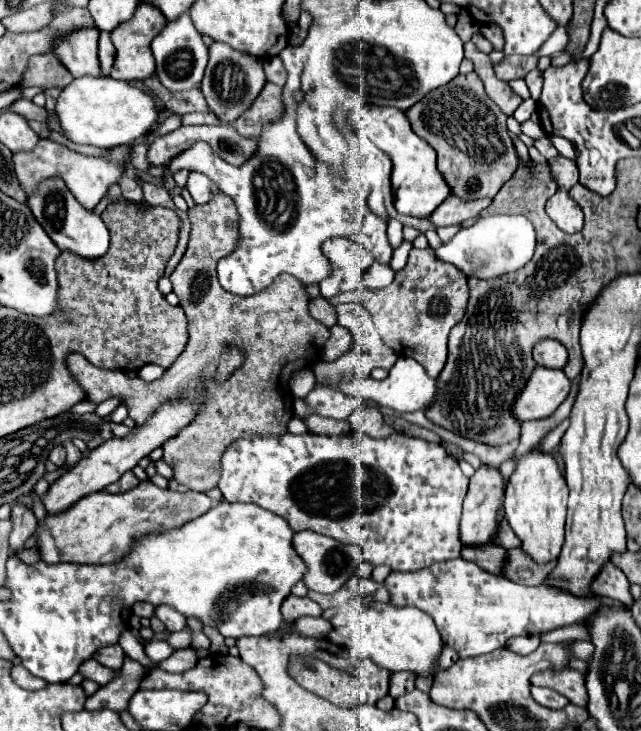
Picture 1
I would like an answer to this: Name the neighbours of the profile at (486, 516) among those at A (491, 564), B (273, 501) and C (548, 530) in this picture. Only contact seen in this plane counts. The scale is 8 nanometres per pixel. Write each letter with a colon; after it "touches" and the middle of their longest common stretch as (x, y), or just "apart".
A: touches (476, 545)
B: touches (460, 514)
C: touches (504, 496)

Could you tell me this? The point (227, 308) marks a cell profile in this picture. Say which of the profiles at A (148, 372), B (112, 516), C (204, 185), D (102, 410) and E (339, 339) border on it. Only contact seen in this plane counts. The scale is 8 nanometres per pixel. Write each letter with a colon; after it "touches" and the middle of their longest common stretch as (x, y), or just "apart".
A: touches (153, 380)
B: touches (197, 491)
C: touches (209, 200)
D: touches (109, 398)
E: touches (325, 342)

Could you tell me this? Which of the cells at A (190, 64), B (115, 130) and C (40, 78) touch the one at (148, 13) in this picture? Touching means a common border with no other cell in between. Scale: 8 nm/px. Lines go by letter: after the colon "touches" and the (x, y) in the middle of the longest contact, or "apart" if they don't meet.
A: touches (151, 48)
B: touches (120, 79)
C: apart

